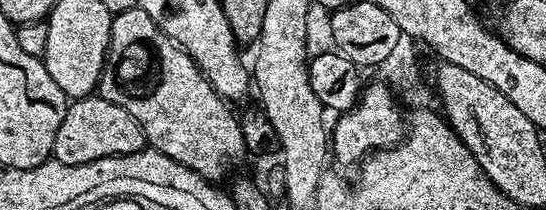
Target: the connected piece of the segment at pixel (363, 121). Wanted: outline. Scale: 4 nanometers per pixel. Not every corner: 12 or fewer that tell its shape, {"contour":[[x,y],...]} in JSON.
{"contour":[[367,82],[329,132],[332,155],[361,164],[404,138],[404,111]]}

